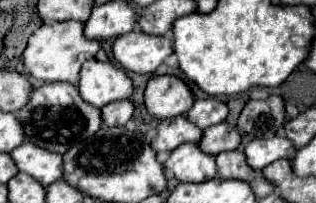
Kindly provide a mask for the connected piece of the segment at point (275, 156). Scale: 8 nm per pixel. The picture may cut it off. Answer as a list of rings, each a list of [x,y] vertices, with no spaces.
[[[267,136],[265,138],[255,138],[245,146],[247,162],[255,170],[263,170],[267,164],[281,160],[281,158],[293,158],[297,148],[289,142],[289,138],[281,136]]]

